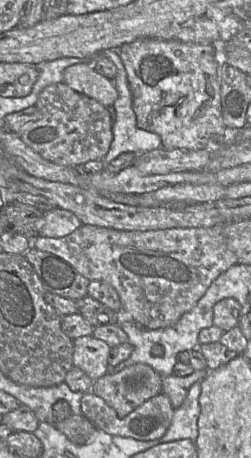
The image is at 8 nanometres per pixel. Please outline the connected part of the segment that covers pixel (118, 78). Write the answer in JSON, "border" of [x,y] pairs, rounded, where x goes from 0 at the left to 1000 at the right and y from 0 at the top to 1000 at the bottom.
{"border":[[[474,107],[458,109],[470,124],[442,116],[434,129],[466,148],[450,181],[470,212],[450,227],[458,242],[442,231],[430,234],[450,262],[450,306],[426,338],[410,345],[422,358],[494,332],[570,334],[645,321],[645,306],[629,293],[546,273],[498,144]]]}

